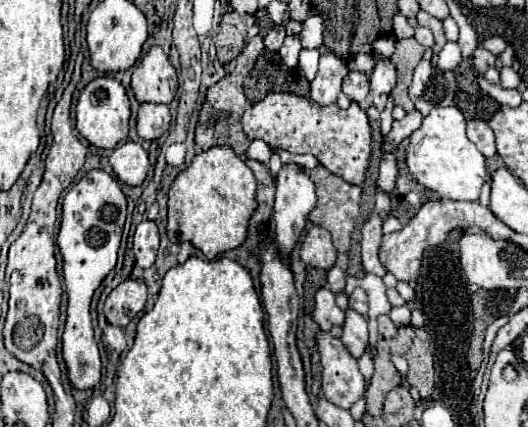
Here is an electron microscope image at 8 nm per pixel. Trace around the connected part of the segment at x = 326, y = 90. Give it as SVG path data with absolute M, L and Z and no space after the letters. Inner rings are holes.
M326 52L320 56L320 68L316 78L310 82L310 100L318 106L330 106L336 102L340 94L342 78L348 74L348 66L334 56L332 52Z

